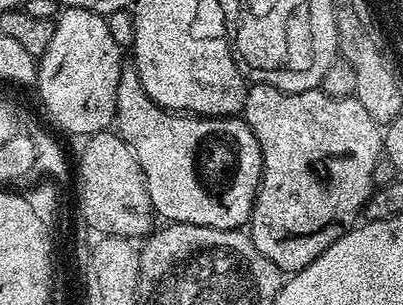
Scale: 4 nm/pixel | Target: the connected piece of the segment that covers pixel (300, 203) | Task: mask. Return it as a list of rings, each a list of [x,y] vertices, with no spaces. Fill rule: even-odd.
[[[251,84],[241,116],[252,135],[256,135],[262,156],[262,178],[248,222],[250,238],[256,251],[264,259],[272,259],[283,274],[299,273],[359,224],[362,208],[375,190],[376,163],[384,157],[383,130],[364,111],[357,97],[332,99],[321,88],[285,93],[274,85]]]

